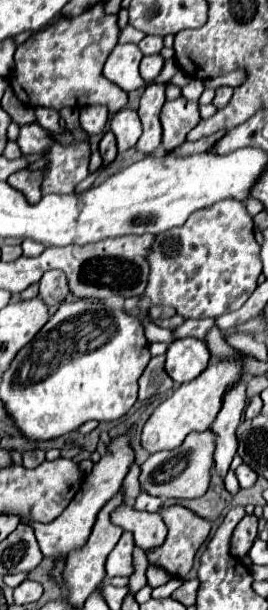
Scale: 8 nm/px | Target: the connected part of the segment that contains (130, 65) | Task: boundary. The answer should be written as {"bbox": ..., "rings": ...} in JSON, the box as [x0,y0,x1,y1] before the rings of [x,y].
{"bbox":[104,45,149,93],"rings":[[[116,45],[110,53],[106,65],[104,65],[104,77],[124,89],[126,93],[147,87],[149,84],[140,79],[138,63],[142,59],[142,53],[138,45]]]}

